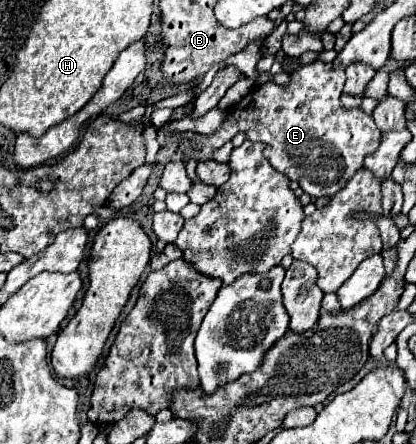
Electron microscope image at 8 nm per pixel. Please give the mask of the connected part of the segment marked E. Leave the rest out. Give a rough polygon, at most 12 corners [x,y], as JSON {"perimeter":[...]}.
{"perimeter":[[315,61],[255,85],[213,135],[239,131],[311,197],[331,197],[379,147],[361,107],[343,109],[345,71]]}

